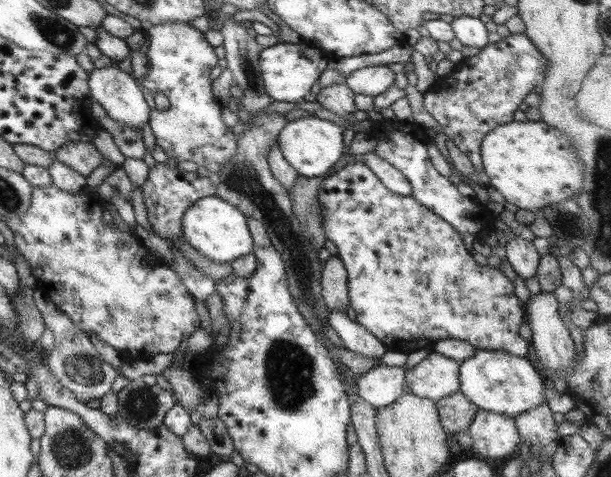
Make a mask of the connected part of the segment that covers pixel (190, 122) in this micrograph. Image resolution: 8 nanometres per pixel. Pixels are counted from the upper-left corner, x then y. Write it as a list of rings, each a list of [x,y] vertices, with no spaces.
[[[161,23],[153,25],[145,33],[150,36],[150,47],[141,85],[153,96],[164,93],[170,101],[165,113],[150,116],[148,129],[154,136],[154,142],[164,149],[168,157],[174,157],[178,162],[194,161],[211,173],[220,174],[222,166],[236,155],[239,143],[232,128],[224,124],[223,106],[214,97],[210,71],[218,65],[215,48],[208,44],[205,34],[190,23]]]

